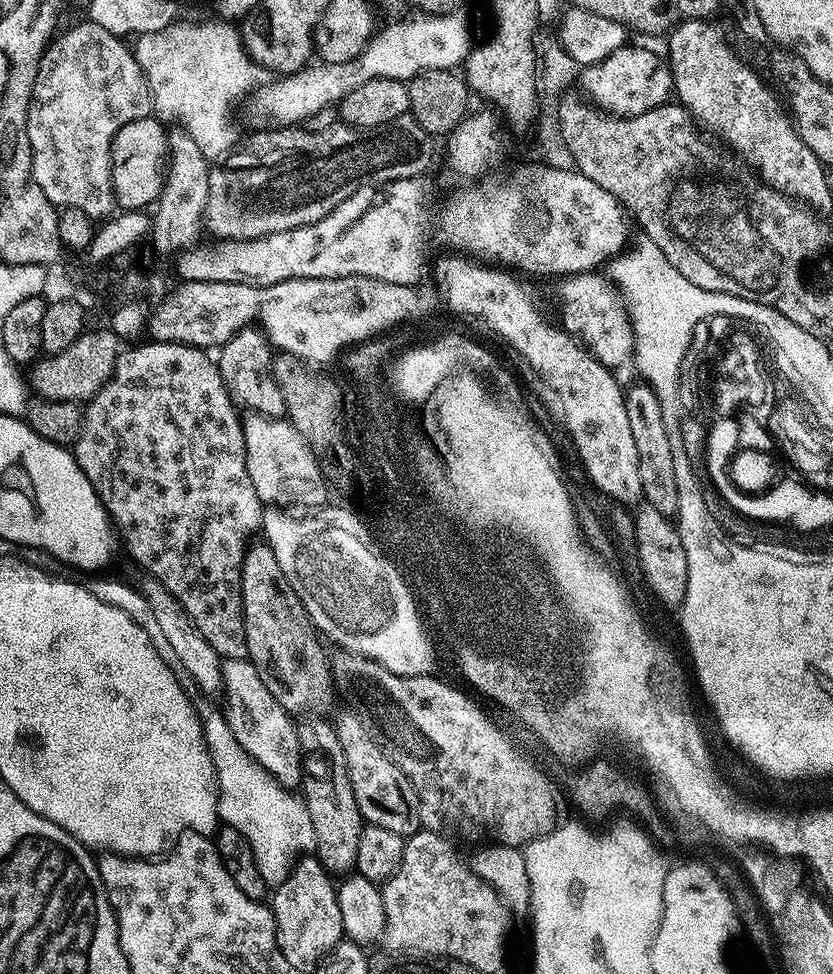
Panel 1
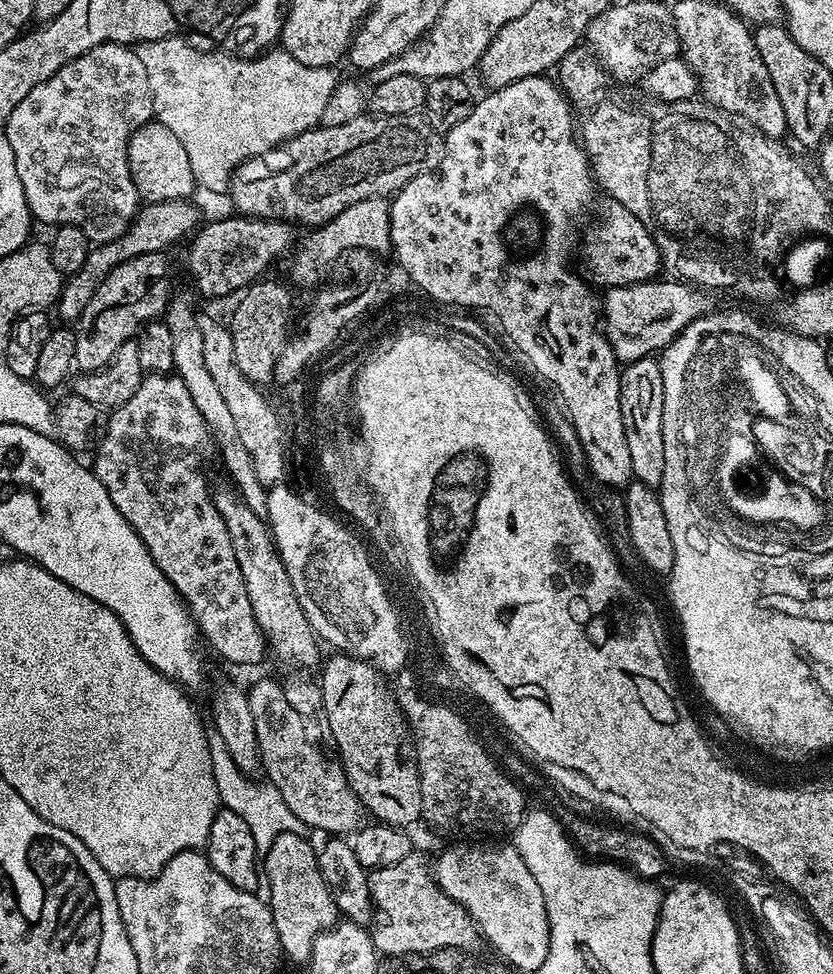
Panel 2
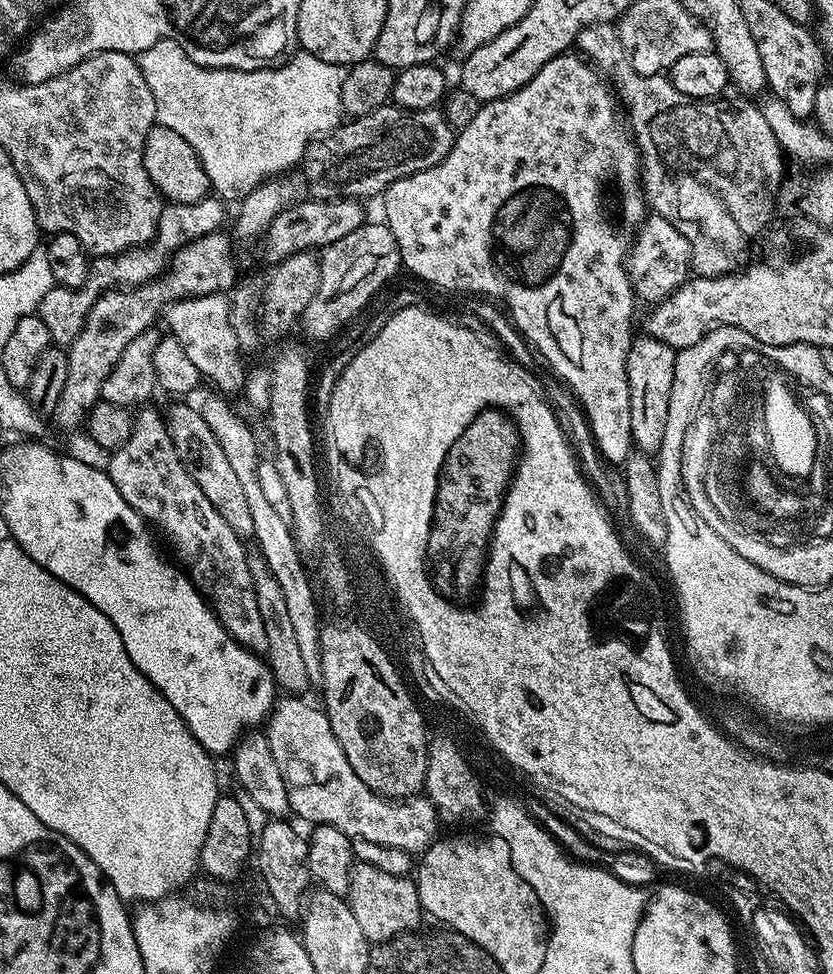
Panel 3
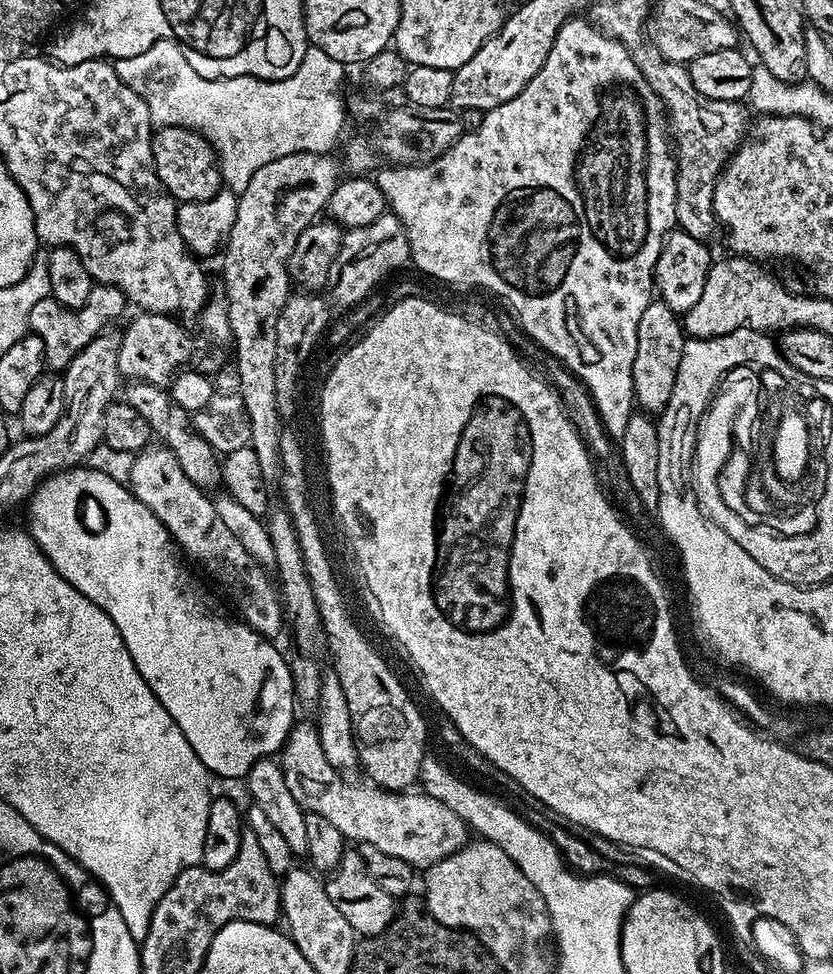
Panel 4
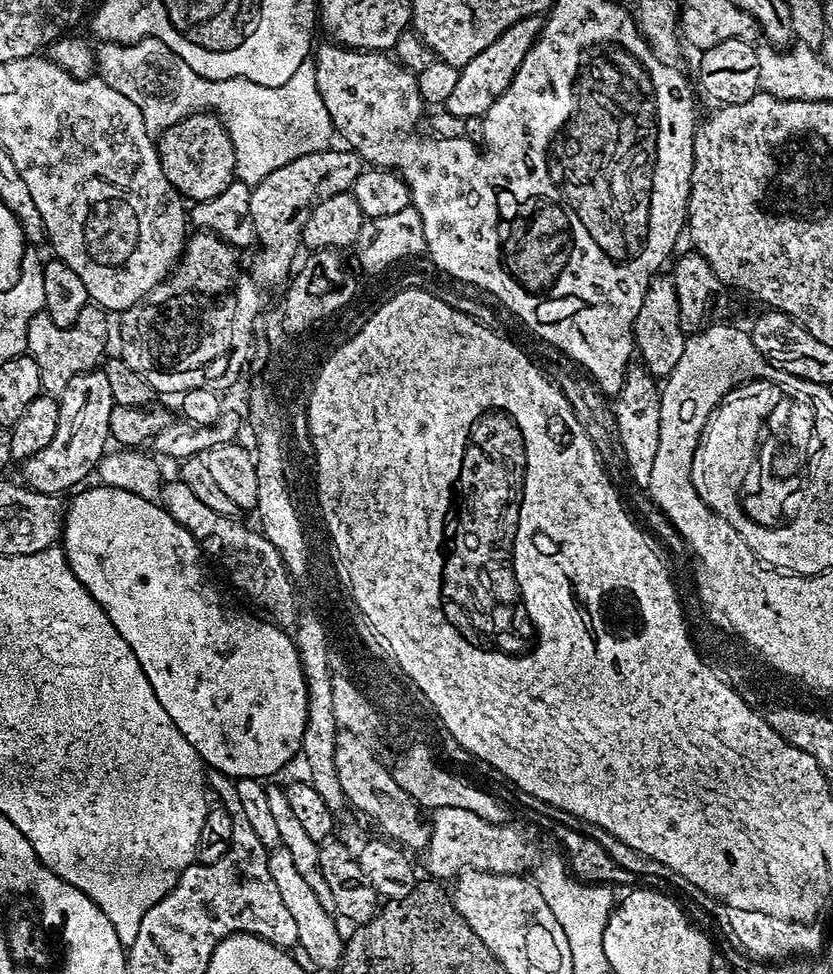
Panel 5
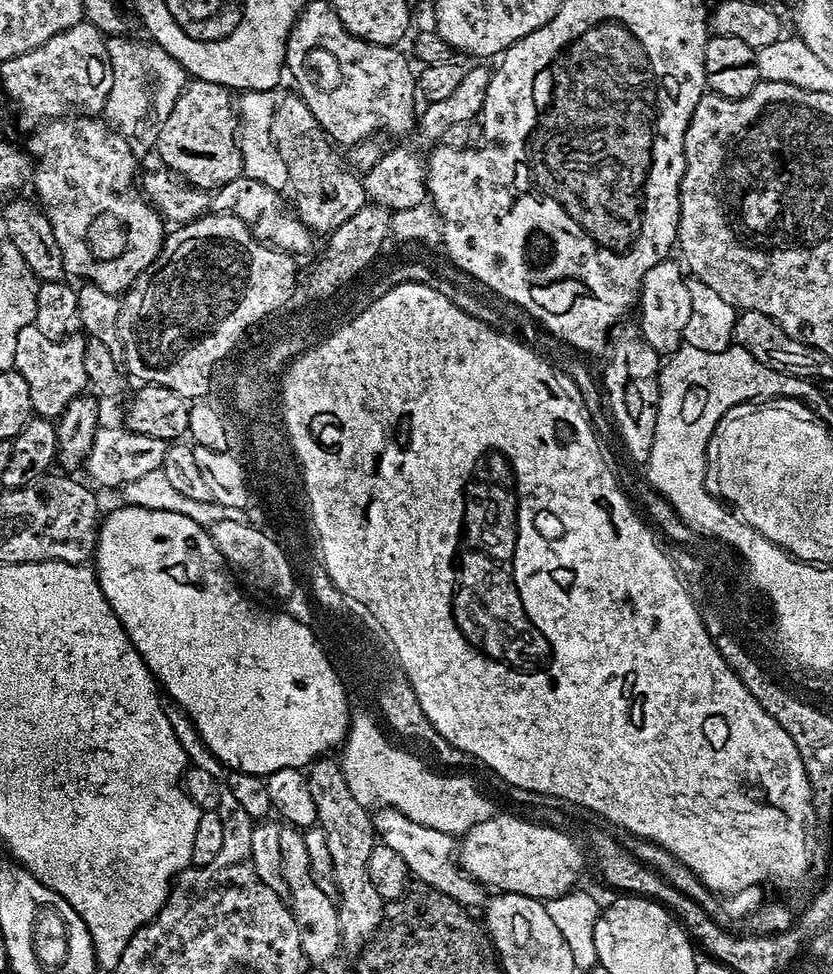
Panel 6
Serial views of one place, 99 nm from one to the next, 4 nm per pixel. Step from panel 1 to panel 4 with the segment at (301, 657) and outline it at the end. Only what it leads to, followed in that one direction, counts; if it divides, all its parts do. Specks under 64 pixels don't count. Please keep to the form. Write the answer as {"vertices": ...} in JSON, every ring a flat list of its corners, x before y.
{"vertices":[[133,380,123,385,122,400,134,410,138,410,138,414,142,414,142,418,154,433,155,439,157,436,160,439,157,441,172,451,174,458,178,458,178,466,182,466,182,474,186,474,186,478,190,478,190,482,194,482,205,490,216,490,221,487,221,457,203,438,196,434,192,428,190,413,183,409,178,402,172,400,167,387,159,384,147,384,144,380]]}

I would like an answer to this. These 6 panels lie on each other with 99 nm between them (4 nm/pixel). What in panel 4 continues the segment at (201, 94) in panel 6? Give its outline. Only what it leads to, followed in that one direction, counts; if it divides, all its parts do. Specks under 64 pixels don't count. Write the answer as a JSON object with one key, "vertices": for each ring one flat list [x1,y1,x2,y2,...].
{"vertices":[[157,127,152,134,152,157,162,186,177,202,202,202,221,191,220,165,208,141,190,128]]}

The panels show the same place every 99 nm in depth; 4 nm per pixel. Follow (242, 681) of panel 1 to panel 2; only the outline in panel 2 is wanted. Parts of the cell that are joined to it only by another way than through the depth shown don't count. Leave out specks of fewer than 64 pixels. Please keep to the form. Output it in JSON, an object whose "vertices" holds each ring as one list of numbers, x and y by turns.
{"vertices":[[279,679,260,680,247,689,247,694,250,714,254,716,262,772,268,775,265,776,267,783,276,787,278,794,282,794,282,802,286,802,309,829,321,828,328,832,324,834,355,833,362,824,362,809,360,799,348,784,347,771,339,763,327,764,320,757,304,719,290,702,286,702,283,683]]}

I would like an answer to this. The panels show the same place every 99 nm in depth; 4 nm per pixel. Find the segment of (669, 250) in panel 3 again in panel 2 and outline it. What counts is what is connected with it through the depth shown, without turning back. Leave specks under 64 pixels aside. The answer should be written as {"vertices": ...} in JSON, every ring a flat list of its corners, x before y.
{"vertices":[[612,202,609,205,604,212,604,217,585,236,583,233,585,266,604,283,604,286,643,284,645,280,653,279,657,275,656,271,662,268,662,259,660,247,656,244,648,225,643,224,634,214,630,214,630,210,626,210,621,204]]}

